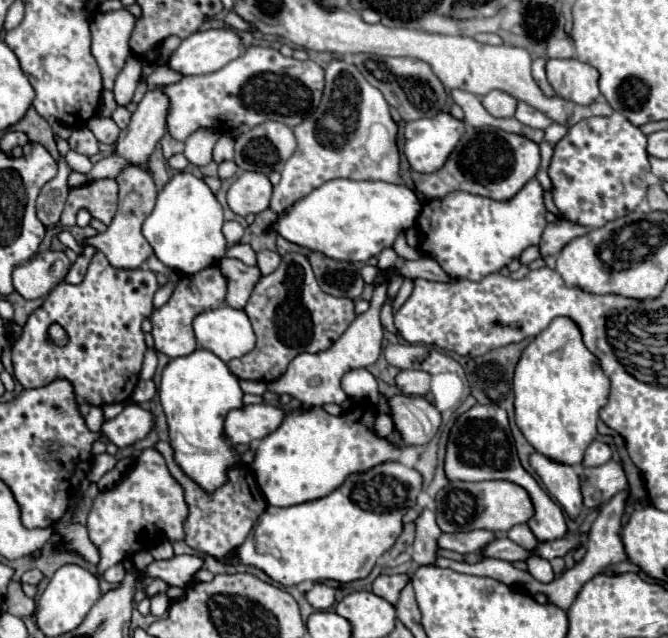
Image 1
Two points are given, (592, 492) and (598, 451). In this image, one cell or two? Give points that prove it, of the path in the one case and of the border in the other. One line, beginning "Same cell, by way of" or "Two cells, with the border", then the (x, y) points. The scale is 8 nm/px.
Two cells, with the border (582, 468), (602, 466), (603, 464), (606, 464), (609, 460), (612, 459)

